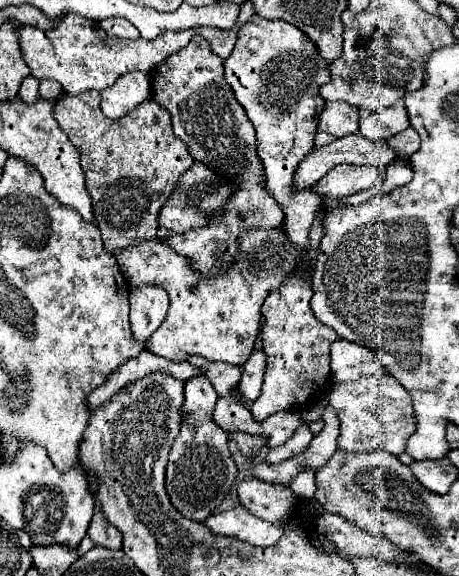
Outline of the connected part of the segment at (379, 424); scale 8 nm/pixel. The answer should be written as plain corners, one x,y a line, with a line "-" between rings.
391,375
365,377
347,385
333,385
329,393
329,405
335,409
339,419
339,439
337,445
347,453
365,453
383,449
393,455
405,451
409,435
415,431
415,415
411,395
405,387
391,379

